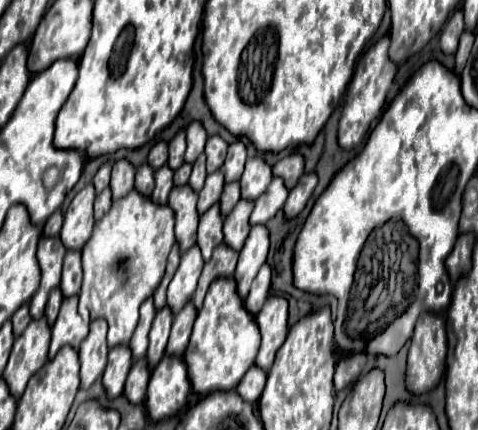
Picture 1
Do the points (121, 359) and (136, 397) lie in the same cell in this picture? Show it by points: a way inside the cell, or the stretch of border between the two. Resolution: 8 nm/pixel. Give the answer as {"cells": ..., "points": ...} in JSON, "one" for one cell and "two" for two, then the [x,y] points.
{"cells":"two","points":[[124,395],[124,387],[127,381],[127,376],[131,371],[131,366],[134,364],[134,361]]}

